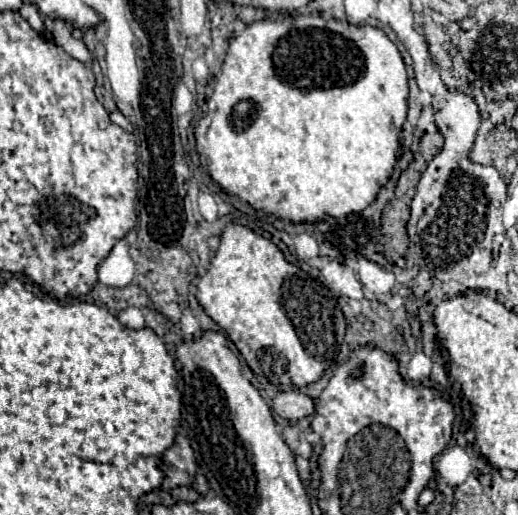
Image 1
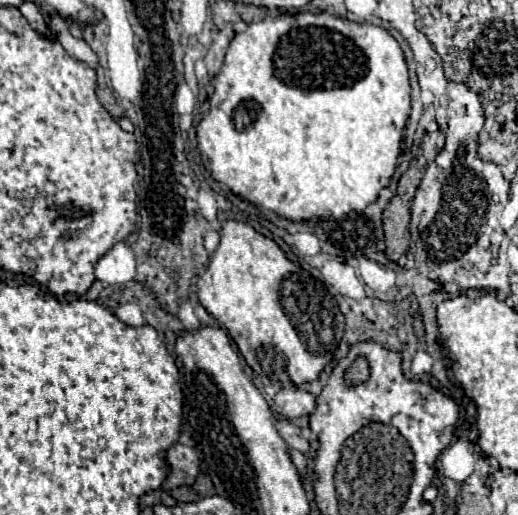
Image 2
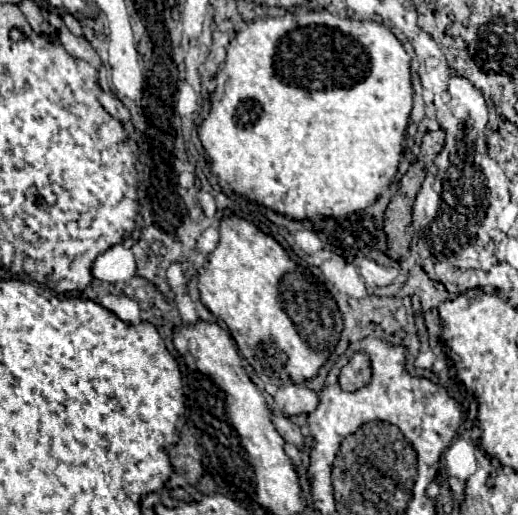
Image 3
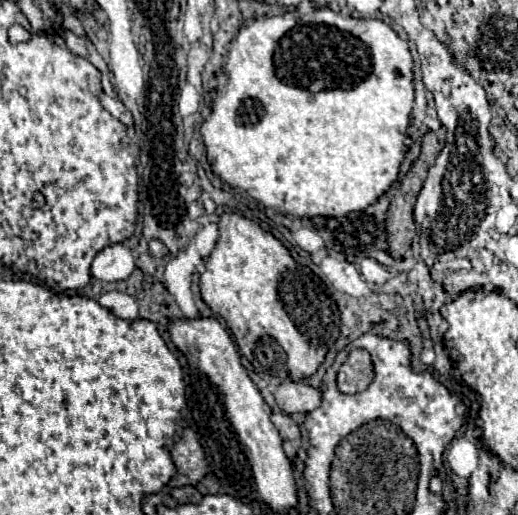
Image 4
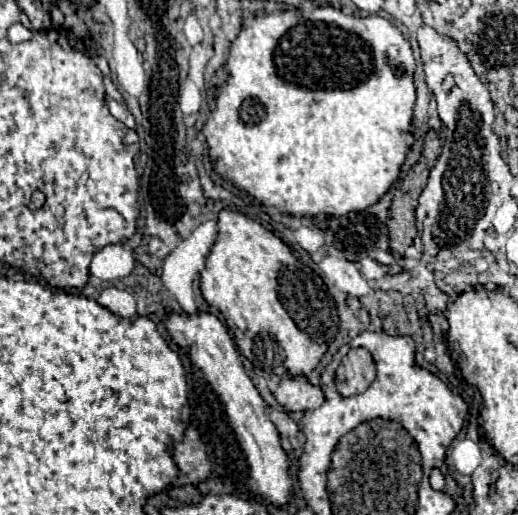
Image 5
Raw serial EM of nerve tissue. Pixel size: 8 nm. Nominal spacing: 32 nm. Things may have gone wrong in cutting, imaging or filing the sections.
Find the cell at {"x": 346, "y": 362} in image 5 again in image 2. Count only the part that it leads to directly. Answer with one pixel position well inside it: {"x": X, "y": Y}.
{"x": 359, "y": 373}

